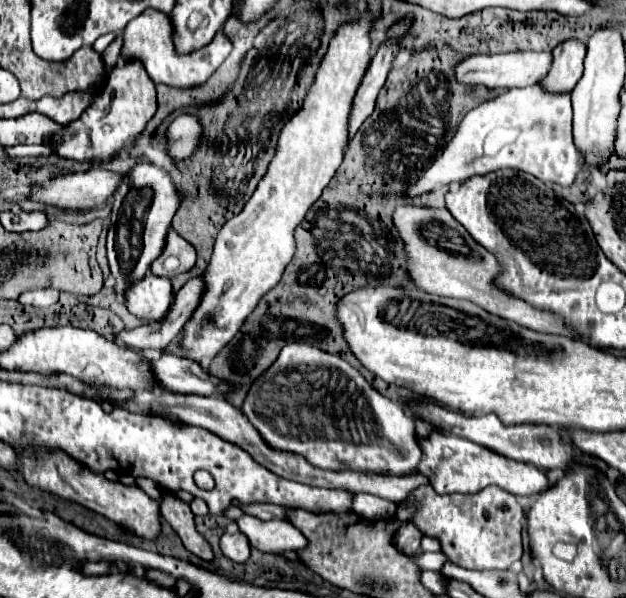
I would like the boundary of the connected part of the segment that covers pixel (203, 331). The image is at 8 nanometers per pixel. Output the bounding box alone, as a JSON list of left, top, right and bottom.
[181,19,371,363]

